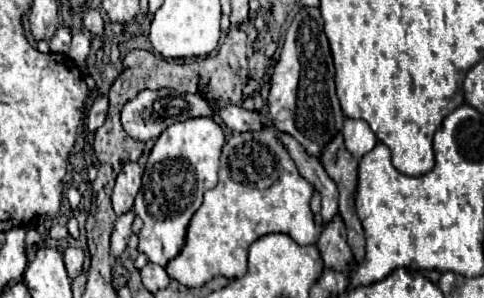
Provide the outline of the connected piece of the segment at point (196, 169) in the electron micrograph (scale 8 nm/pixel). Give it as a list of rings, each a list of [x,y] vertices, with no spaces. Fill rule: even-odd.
[[[187,119],[183,123],[173,123],[155,141],[145,165],[143,187],[133,205],[135,215],[143,219],[137,251],[145,253],[151,263],[167,267],[167,263],[185,247],[187,227],[203,203],[203,193],[217,185],[223,143],[225,135],[213,119]]]

